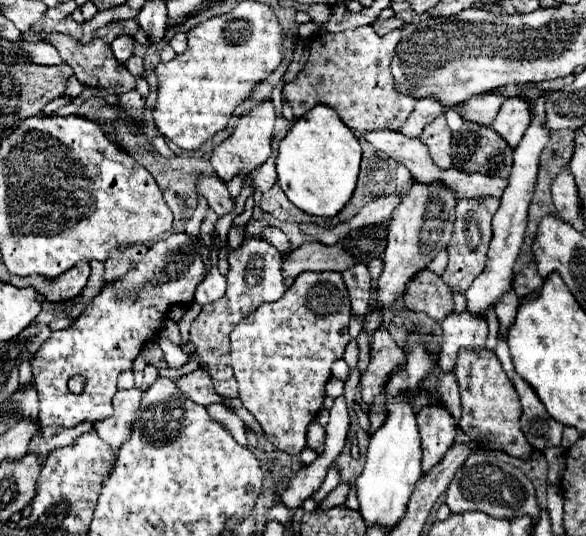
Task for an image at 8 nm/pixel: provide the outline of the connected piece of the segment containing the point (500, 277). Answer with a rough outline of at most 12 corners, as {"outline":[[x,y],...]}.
{"outline":[[545,92],[535,102],[493,216],[487,264],[465,292],[483,314],[511,288],[539,156],[551,138]]}

